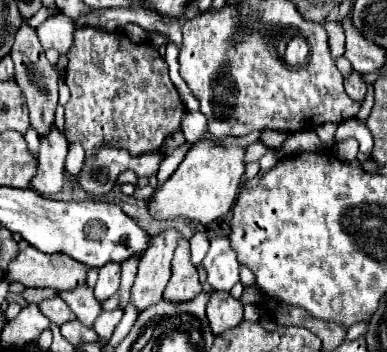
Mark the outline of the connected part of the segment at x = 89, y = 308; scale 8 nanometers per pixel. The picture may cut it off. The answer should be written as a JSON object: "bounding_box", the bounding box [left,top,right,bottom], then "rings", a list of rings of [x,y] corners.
{"bounding_box":[58,284,102,326],"rings":[[[80,284],[74,290],[60,290],[58,296],[72,308],[76,320],[80,320],[86,326],[92,326],[98,314],[102,312],[100,302],[94,298],[92,288],[88,284]]]}

